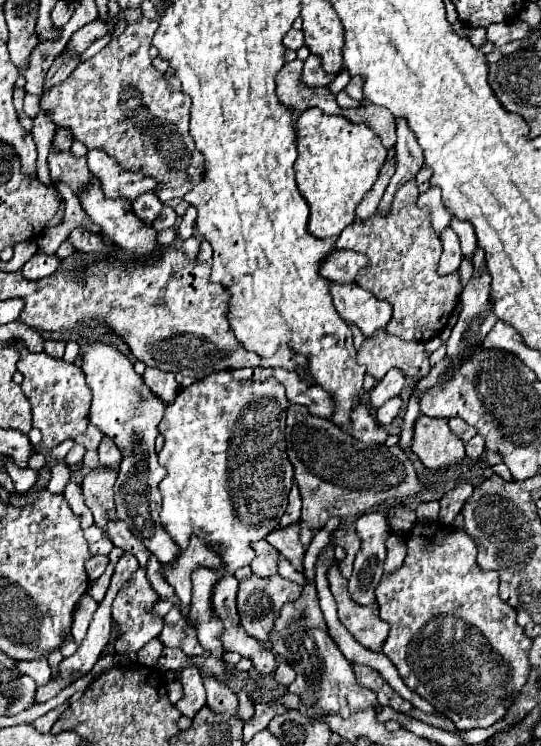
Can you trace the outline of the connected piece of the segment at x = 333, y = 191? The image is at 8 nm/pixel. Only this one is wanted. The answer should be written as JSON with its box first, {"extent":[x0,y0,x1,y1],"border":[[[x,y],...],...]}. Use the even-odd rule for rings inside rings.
{"extent":[296,107,386,239],"border":[[[314,107],[298,117],[296,135],[296,181],[310,207],[308,231],[318,239],[338,237],[354,221],[356,205],[378,179],[378,171],[386,161],[386,147],[368,125],[356,125],[346,117],[330,117]]]}

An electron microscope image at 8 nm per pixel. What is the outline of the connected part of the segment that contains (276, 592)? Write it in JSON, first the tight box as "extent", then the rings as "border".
{"extent":[238,575,302,641],"border":[[[252,575],[250,579],[240,581],[240,589],[238,589],[238,613],[240,613],[240,623],[246,629],[246,633],[258,641],[268,641],[268,633],[274,625],[274,619],[278,617],[278,611],[284,603],[288,601],[296,601],[298,595],[302,593],[302,589],[294,583],[288,581],[280,575],[270,575],[270,577],[258,577]]]}

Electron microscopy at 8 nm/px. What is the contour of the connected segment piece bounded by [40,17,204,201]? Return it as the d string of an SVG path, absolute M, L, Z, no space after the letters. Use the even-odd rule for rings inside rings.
M143 17L127 26L124 33L114 37L98 55L80 63L76 71L60 85L46 91L40 99L40 107L48 111L50 119L58 127L66 127L72 131L74 139L84 143L86 149L102 149L110 157L118 159L124 169L142 171L158 181L156 195L162 201L170 201L174 197L184 197L198 181L202 181L204 173L204 157L196 149L194 139L188 133L190 119L190 97L184 93L176 93L162 71L152 65L148 49L152 45L152 37L158 29L158 21Z

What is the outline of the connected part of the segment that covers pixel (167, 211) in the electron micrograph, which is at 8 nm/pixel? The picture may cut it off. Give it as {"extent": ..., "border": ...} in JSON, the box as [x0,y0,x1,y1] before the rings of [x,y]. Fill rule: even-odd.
{"extent":[152,207,176,231],"border":[[[162,207],[162,211],[160,211],[160,215],[154,219],[154,223],[152,223],[152,227],[156,229],[156,231],[162,231],[162,229],[168,229],[168,227],[174,227],[176,225],[176,213],[174,213],[174,209],[170,209],[170,207]]]}

